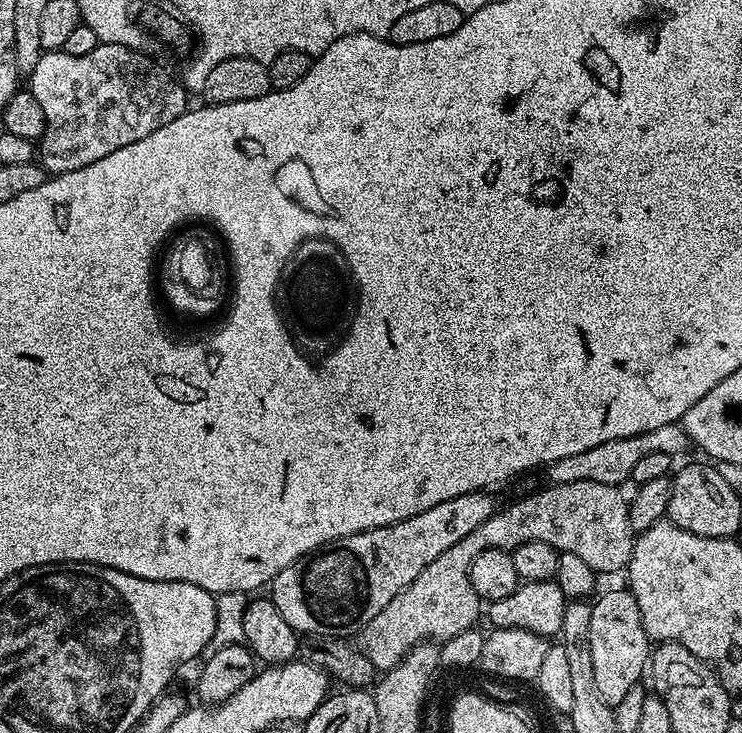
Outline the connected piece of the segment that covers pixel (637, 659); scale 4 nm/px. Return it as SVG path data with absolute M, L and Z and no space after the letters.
M621 588L605 596L597 595L590 614L590 655L594 661L594 682L598 686L598 694L602 694L602 702L613 706L622 702L622 697L635 684L641 683L640 675L643 672L645 675L650 664L650 641L642 626L638 602L631 591Z

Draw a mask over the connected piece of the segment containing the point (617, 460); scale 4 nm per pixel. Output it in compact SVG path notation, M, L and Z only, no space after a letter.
M679 423L658 426L658 430L646 430L630 438L614 438L610 442L602 442L602 446L582 450L582 454L570 454L570 458L558 458L558 462L547 465L548 478L546 480L548 484L602 482L620 486L623 485L623 480L631 481L634 466L643 457L649 454L666 454L679 458L687 448L690 448L690 441Z

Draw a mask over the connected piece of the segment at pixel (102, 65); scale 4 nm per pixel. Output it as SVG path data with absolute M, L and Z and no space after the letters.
M101 44L94 50L90 50L90 54L66 54L63 50L58 52L43 51L41 57L38 58L38 64L34 66L34 72L30 77L30 90L34 94L34 98L38 98L38 103L42 106L42 112L46 114L46 130L44 135L38 141L38 160L42 165L45 173L59 174L61 172L73 172L82 166L90 166L90 162L98 162L102 158L106 158L110 154L114 154L114 150L122 150L122 146L130 146L130 142L138 142L138 138L146 138L150 134L154 134L154 130L162 130L162 126L166 126L166 122L174 122L174 118L178 118L181 114L188 111L190 107L190 93L179 79L176 80L170 73L164 72L164 68L156 60L144 56L143 51L127 48L121 44Z

